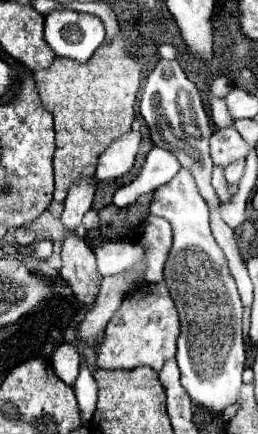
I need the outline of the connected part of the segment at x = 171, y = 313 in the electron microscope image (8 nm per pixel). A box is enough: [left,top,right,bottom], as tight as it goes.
[97,282,179,372]

